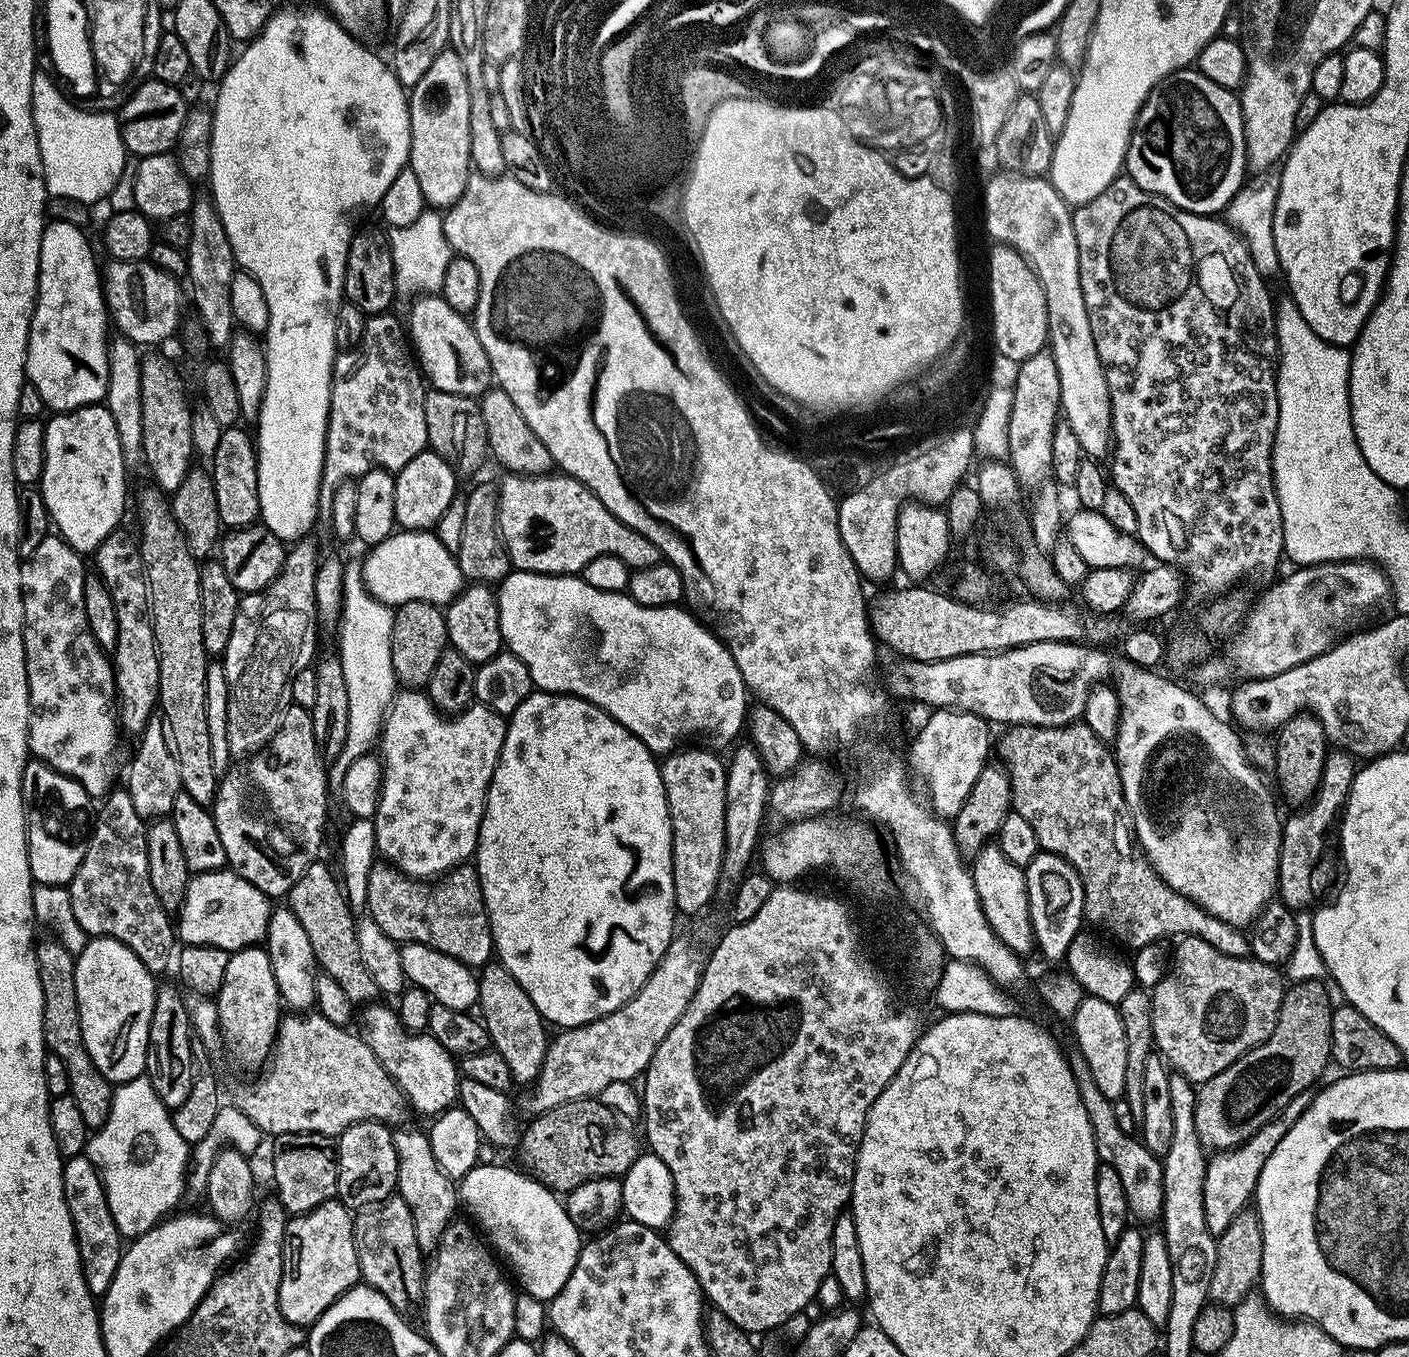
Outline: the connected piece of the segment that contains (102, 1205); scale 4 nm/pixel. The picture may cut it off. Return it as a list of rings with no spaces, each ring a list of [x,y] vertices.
[[[86,1154],[70,1156],[64,1162],[62,1186],[66,1194],[66,1206],[74,1222],[76,1245],[80,1251],[86,1286],[92,1291],[93,1297],[102,1298],[106,1290],[110,1290],[110,1282],[114,1282],[114,1274],[118,1274],[122,1255],[122,1237],[110,1212],[103,1178]]]

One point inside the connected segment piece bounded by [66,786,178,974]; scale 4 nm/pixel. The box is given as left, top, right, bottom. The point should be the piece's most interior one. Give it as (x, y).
(111, 895)

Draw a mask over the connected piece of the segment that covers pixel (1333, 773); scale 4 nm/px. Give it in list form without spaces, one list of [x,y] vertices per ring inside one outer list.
[[[1343,750],[1329,751],[1325,758],[1325,765],[1322,766],[1321,781],[1318,782],[1316,793],[1307,804],[1293,811],[1293,816],[1289,820],[1287,817],[1283,821],[1276,886],[1279,903],[1288,908],[1311,909],[1317,903],[1316,895],[1323,888],[1330,887],[1335,876],[1337,879],[1338,860],[1334,855],[1333,845],[1332,848],[1328,845],[1328,831],[1331,828],[1333,831],[1334,825],[1343,813],[1344,804],[1348,801],[1357,771],[1357,757]]]

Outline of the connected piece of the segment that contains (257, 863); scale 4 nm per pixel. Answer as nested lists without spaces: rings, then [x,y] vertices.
[[[293,704],[291,708],[288,708],[284,714],[284,721],[281,722],[280,729],[274,734],[272,740],[263,750],[255,755],[248,756],[243,764],[244,768],[232,766],[229,767],[227,772],[223,773],[210,811],[214,822],[218,826],[218,834],[222,838],[222,847],[226,849],[228,868],[237,872],[242,878],[246,878],[246,882],[250,882],[258,890],[262,890],[265,896],[284,898],[287,897],[288,891],[294,886],[294,882],[298,882],[298,878],[302,878],[302,874],[306,874],[309,866],[317,863],[319,856],[316,855],[319,854],[320,847],[324,844],[324,823],[328,820],[328,772],[324,769],[326,761],[321,755],[320,743],[315,740],[309,709],[302,704]]]

